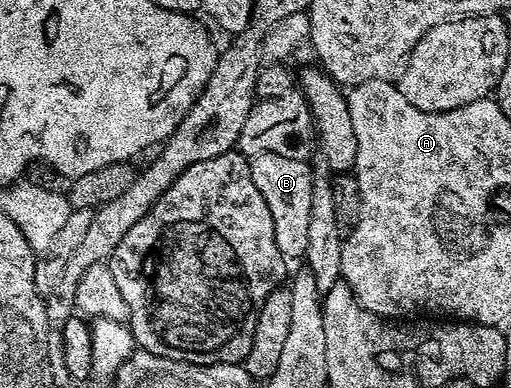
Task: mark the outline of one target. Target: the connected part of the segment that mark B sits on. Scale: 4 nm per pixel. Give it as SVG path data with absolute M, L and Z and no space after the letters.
M261 153L251 159L253 185L261 189L265 205L269 205L269 217L273 217L273 233L277 237L277 249L284 259L302 260L309 245L309 211L313 205L313 167L306 159L281 157L281 153Z

